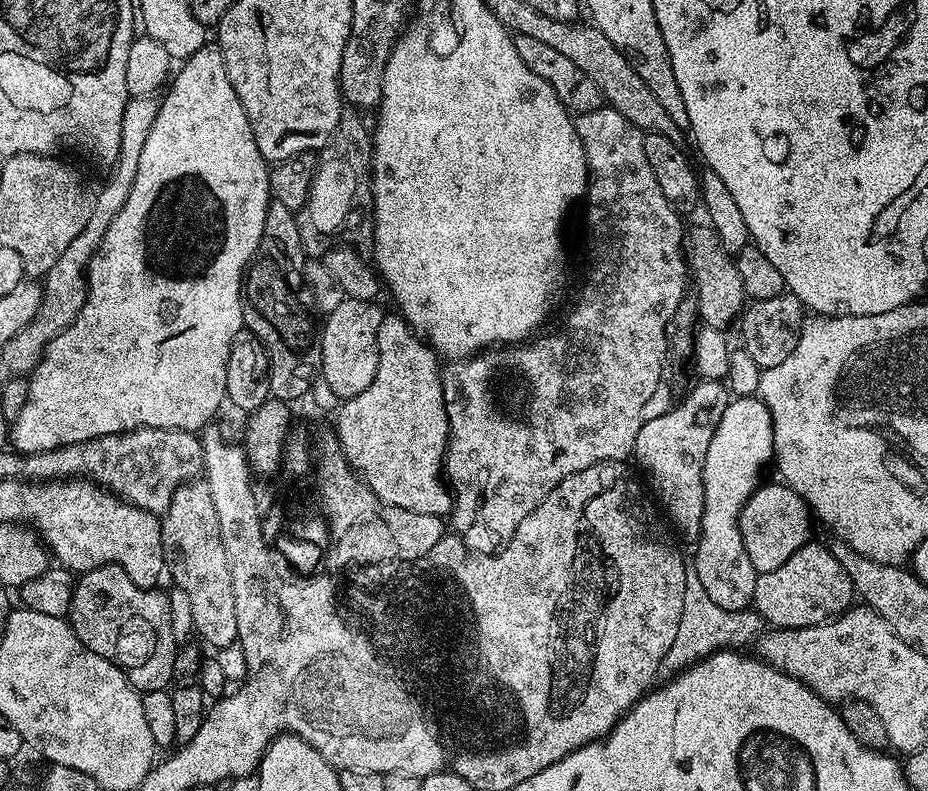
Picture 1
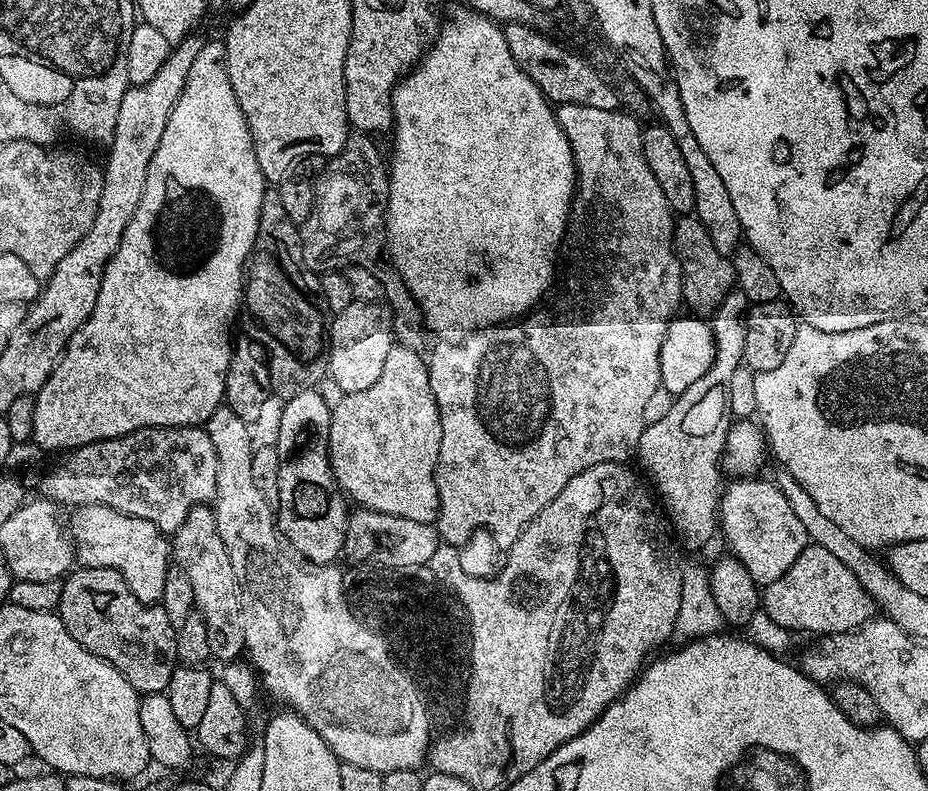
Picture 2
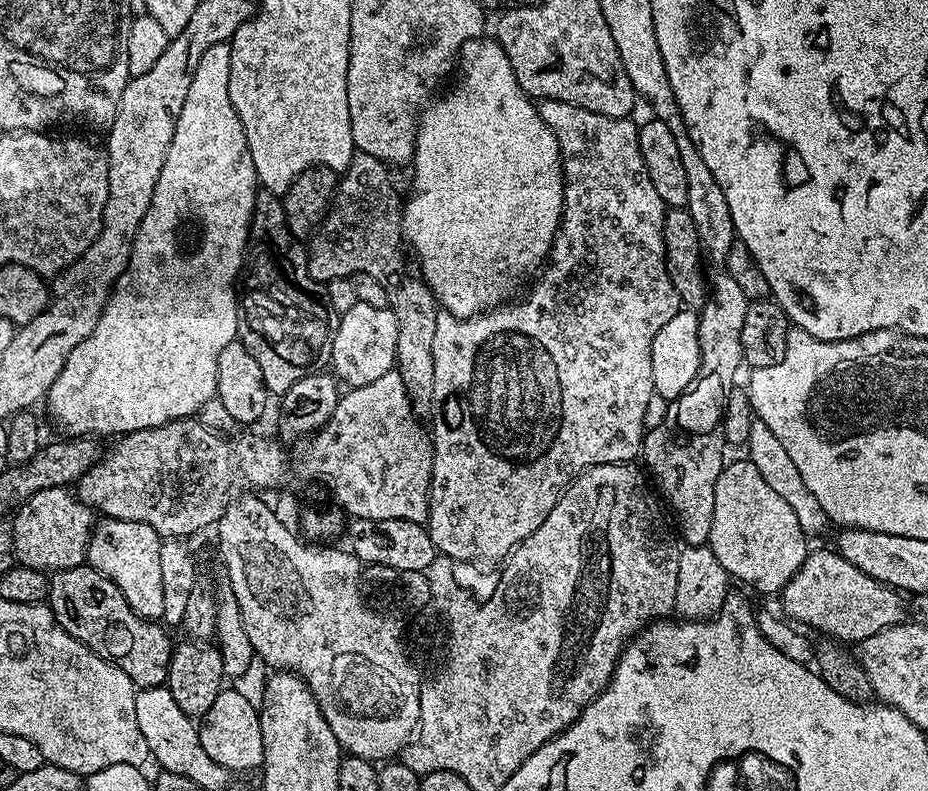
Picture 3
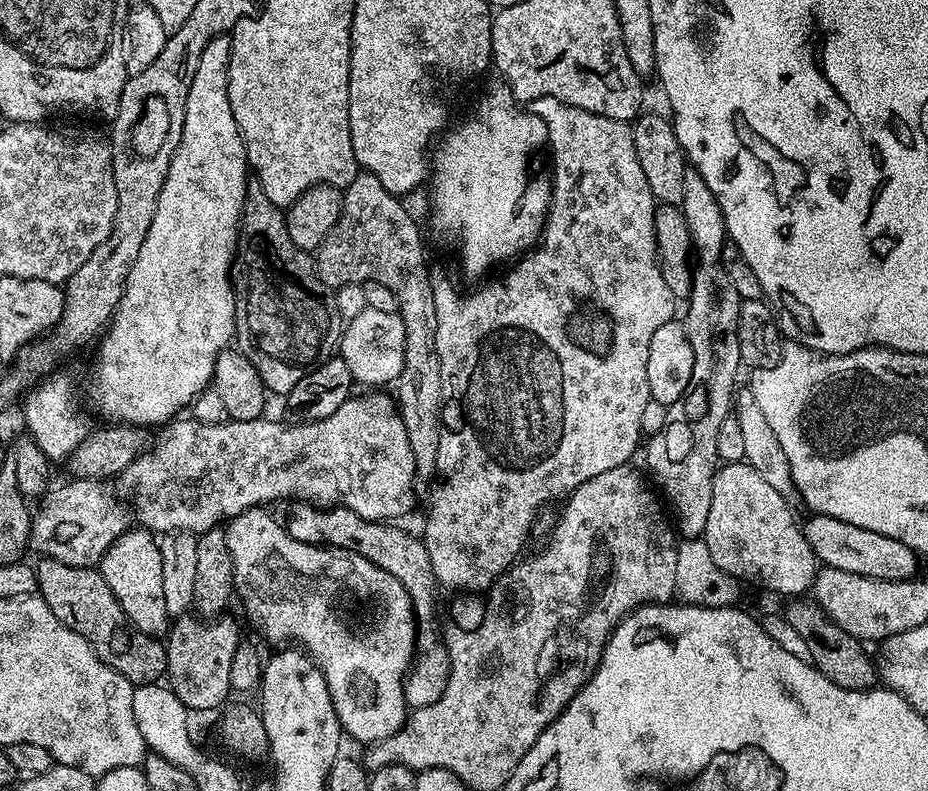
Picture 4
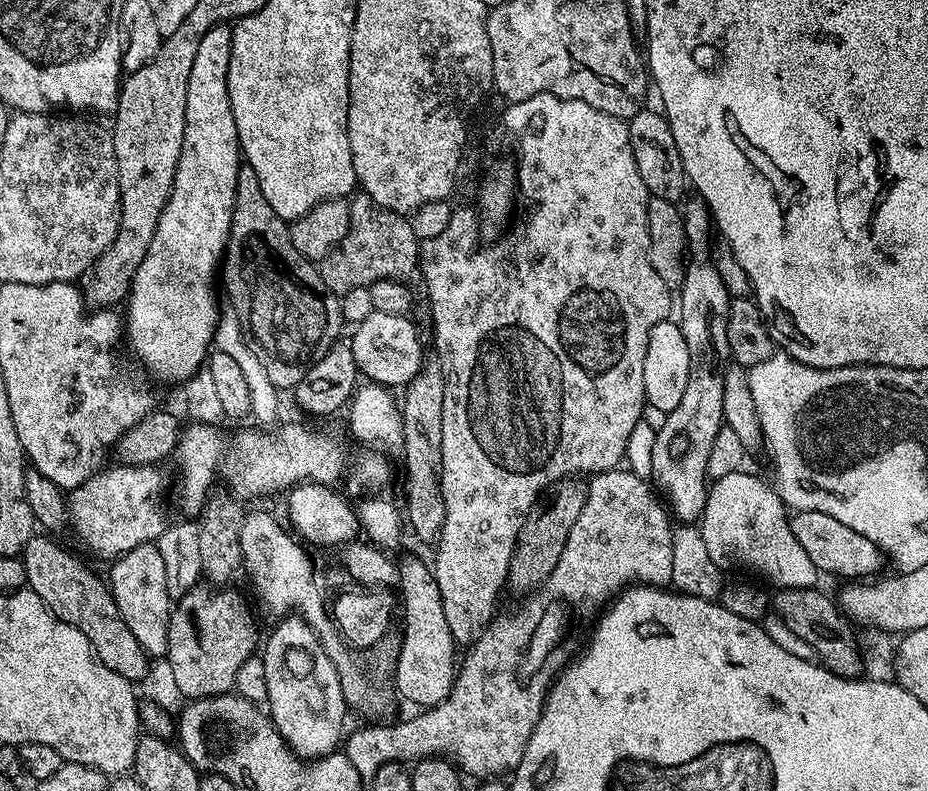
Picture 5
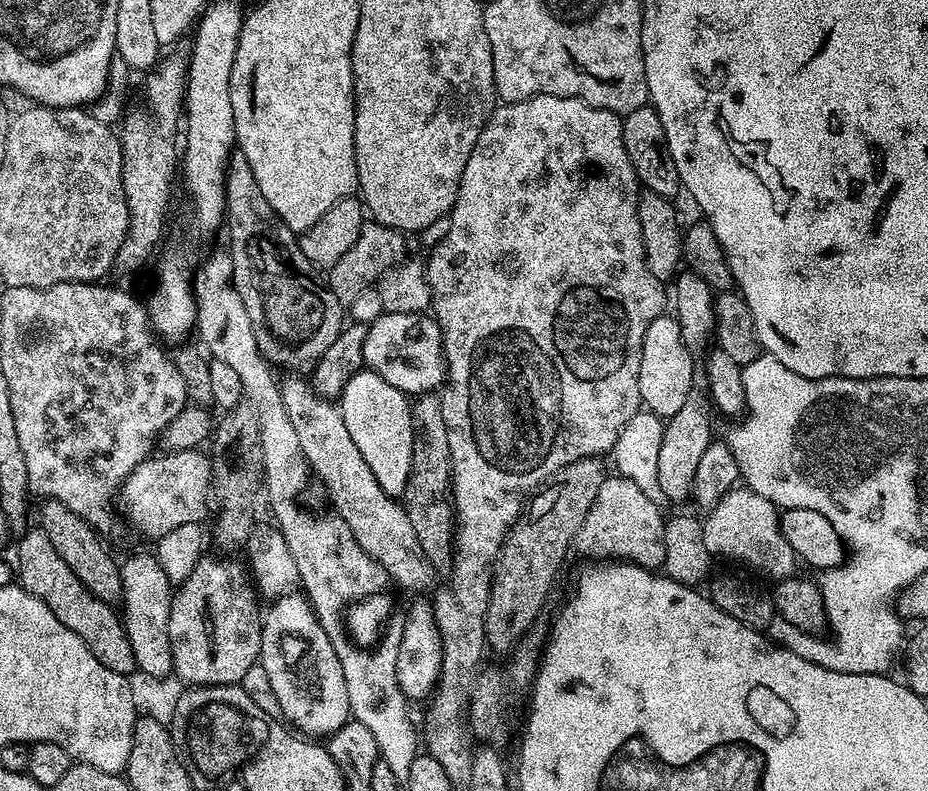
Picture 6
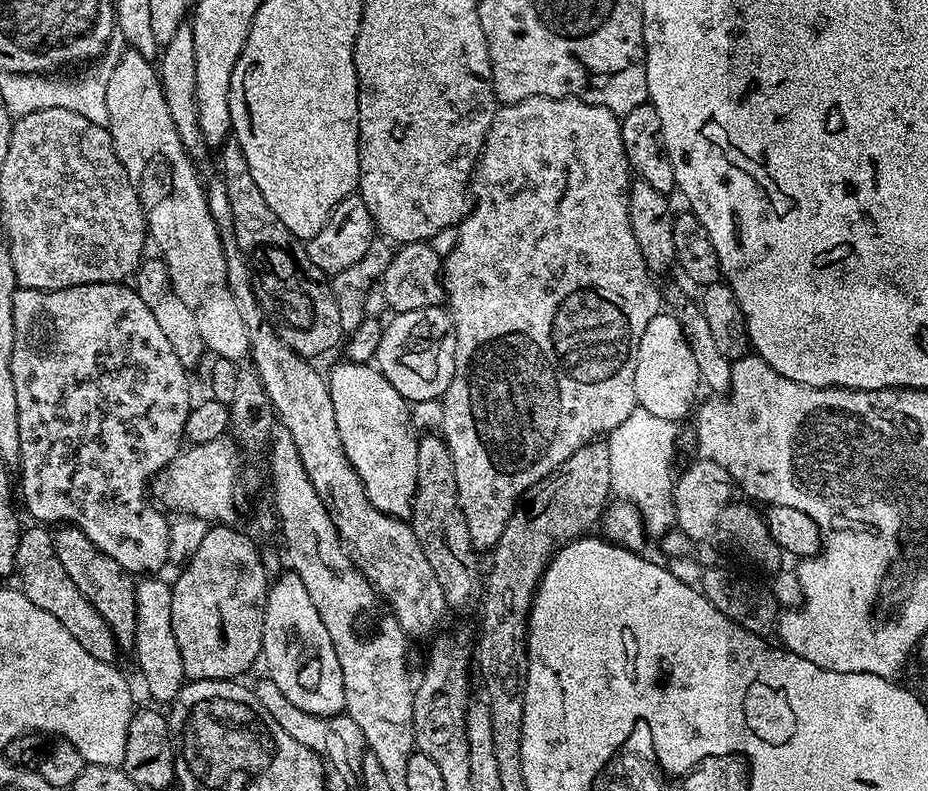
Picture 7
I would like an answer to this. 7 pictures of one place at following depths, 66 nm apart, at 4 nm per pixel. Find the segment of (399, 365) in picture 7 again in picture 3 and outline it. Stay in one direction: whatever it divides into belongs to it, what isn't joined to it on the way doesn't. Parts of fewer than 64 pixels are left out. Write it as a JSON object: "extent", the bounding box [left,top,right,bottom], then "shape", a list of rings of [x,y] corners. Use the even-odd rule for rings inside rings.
{"extent":[330,301,398,387],"shape":[[[357,301],[346,314],[339,317],[335,325],[330,361],[333,373],[347,387],[369,385],[393,371],[398,341],[397,316],[391,308],[369,306]]]}

